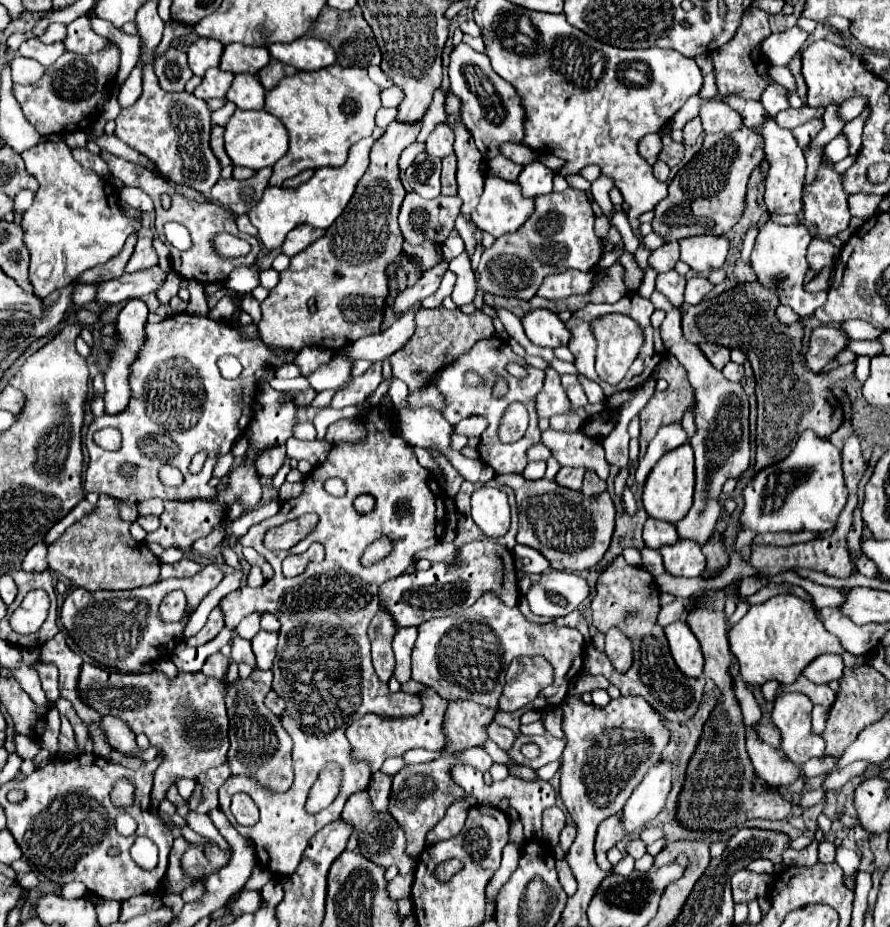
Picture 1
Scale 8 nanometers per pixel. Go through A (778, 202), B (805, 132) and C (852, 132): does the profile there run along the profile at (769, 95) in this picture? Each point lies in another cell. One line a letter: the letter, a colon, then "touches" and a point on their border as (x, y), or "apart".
A: touches (765, 108)
B: apart
C: apart

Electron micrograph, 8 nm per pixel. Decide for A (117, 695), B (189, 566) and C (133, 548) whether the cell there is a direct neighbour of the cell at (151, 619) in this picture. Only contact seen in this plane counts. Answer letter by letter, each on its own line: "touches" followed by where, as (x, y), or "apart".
A: touches (118, 669)
B: touches (196, 573)
C: touches (115, 589)

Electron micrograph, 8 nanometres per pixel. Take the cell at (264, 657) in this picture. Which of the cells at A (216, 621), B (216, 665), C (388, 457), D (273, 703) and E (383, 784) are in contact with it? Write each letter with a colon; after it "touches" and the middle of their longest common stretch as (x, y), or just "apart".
A: apart
B: apart
C: touches (275, 651)
D: apart
E: apart

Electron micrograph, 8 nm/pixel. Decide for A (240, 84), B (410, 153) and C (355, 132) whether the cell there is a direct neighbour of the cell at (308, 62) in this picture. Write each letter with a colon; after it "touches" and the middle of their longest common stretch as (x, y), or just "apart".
A: apart
B: apart
C: touches (318, 69)

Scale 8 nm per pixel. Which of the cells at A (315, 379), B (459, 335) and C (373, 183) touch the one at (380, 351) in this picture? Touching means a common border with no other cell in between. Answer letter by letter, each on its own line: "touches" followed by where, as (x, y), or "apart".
A: touches (347, 358)
B: touches (409, 338)
C: touches (360, 337)

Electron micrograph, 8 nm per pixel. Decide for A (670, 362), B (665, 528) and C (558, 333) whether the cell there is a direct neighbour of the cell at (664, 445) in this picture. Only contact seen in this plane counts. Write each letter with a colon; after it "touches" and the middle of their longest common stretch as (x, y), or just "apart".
A: touches (655, 434)
B: apart
C: apart

